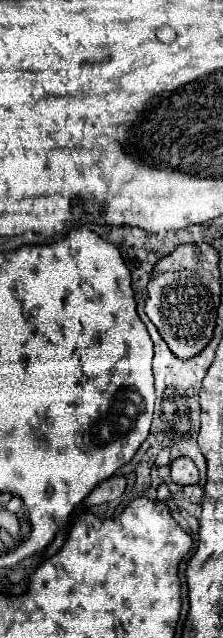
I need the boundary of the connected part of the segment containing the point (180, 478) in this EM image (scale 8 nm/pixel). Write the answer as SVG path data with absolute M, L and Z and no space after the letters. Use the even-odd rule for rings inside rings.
M179 457L171 463L171 479L179 485L195 485L199 483L199 471L191 459Z

